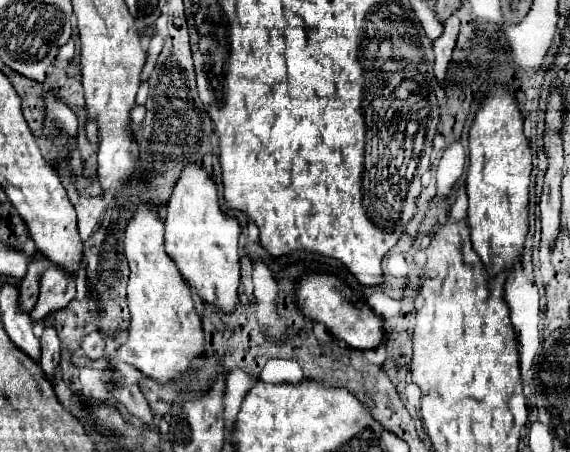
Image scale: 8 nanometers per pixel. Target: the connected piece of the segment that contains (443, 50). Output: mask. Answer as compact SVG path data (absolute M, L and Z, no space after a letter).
M456 18L446 20L446 22L444 22L444 32L442 32L442 36L432 42L434 56L436 56L434 74L436 74L438 82L442 82L444 76L446 76L446 66L448 66L448 62L450 62L450 54L452 54L452 48L454 48L454 44L456 44L456 38L458 38L458 30L460 30L460 20L456 20Z

